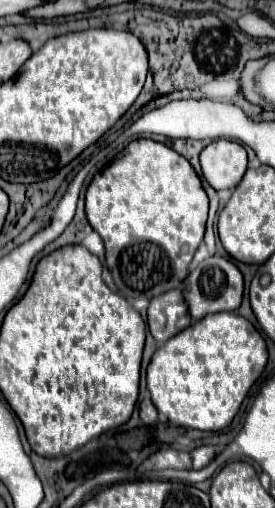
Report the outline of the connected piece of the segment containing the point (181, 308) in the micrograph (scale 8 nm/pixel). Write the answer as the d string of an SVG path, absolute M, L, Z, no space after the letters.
M173 289L151 299L147 309L147 327L159 345L189 325L191 317L181 289Z

